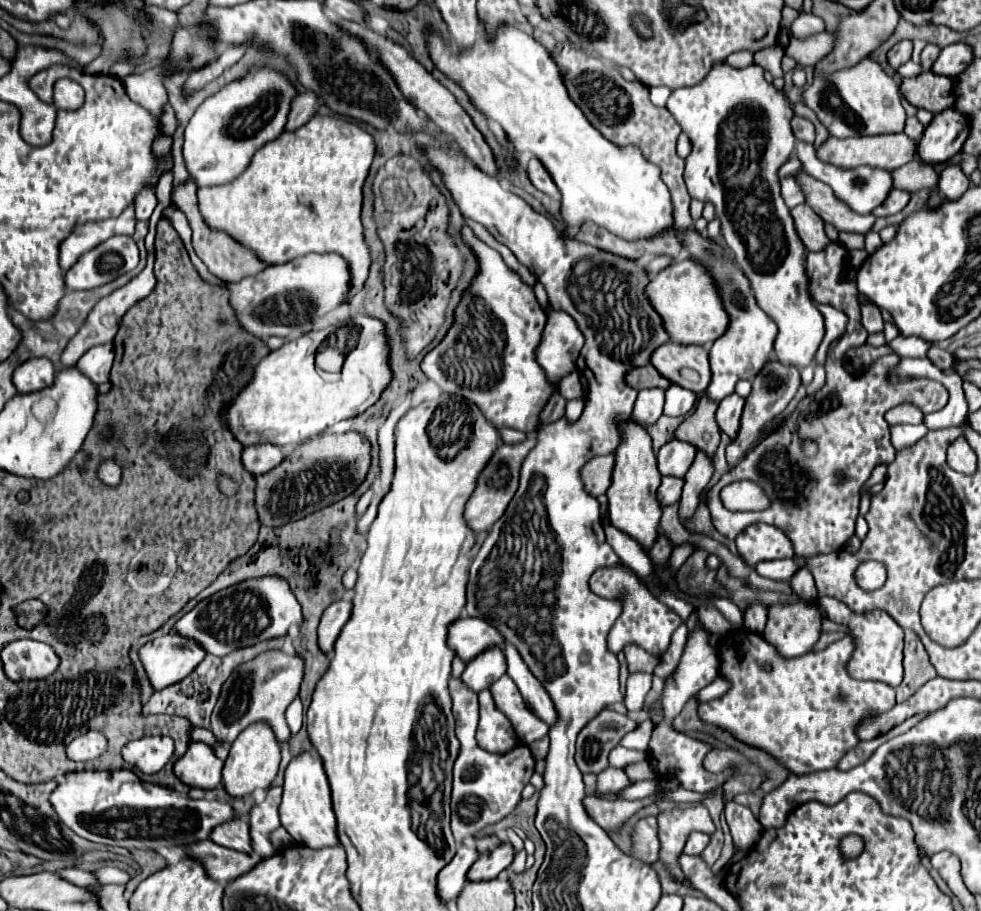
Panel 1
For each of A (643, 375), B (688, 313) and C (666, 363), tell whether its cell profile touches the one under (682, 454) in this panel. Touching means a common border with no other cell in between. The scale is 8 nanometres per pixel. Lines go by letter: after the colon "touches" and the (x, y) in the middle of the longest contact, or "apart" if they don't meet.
A: apart
B: apart
C: apart

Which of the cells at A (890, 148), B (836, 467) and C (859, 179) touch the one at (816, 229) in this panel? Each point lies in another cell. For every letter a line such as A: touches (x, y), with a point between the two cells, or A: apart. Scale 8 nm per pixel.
A: apart
B: touches (819, 250)
C: apart

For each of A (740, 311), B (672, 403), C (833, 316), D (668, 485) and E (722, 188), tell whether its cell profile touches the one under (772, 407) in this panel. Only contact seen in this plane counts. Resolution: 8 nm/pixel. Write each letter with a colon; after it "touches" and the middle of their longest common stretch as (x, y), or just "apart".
A: touches (761, 368)
B: apart
C: apart
D: apart
E: touches (786, 364)

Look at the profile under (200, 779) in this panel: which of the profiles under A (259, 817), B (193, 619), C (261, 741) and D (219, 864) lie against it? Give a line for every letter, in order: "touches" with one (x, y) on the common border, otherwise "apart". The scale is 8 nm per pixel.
A: apart
B: apart
C: touches (221, 772)
D: apart

